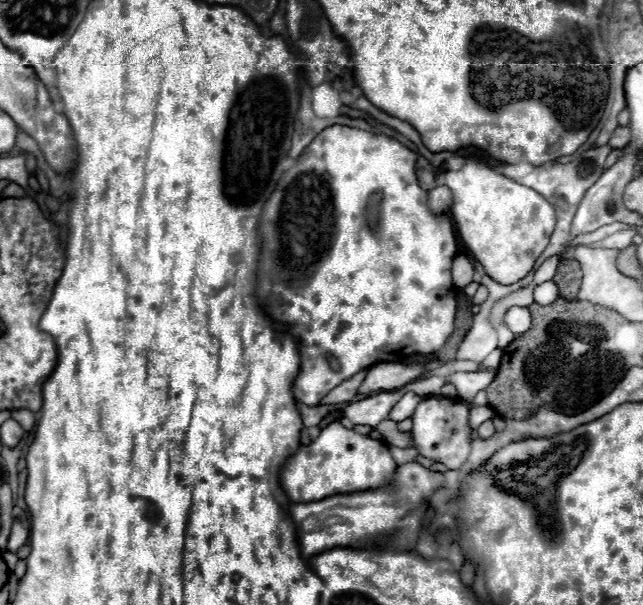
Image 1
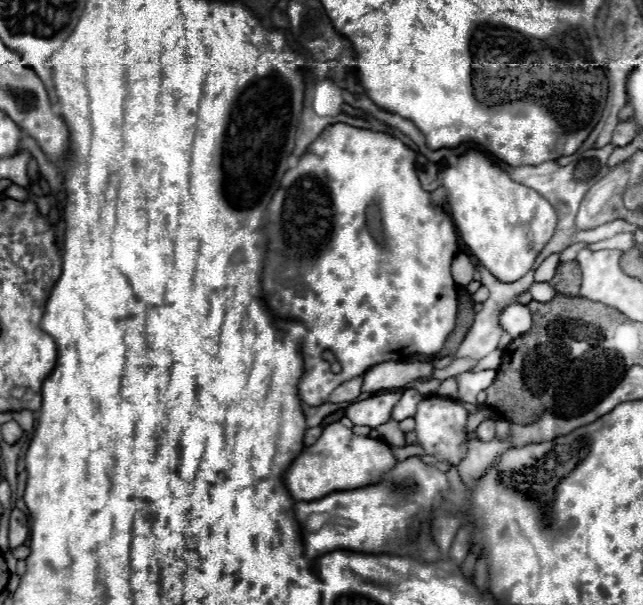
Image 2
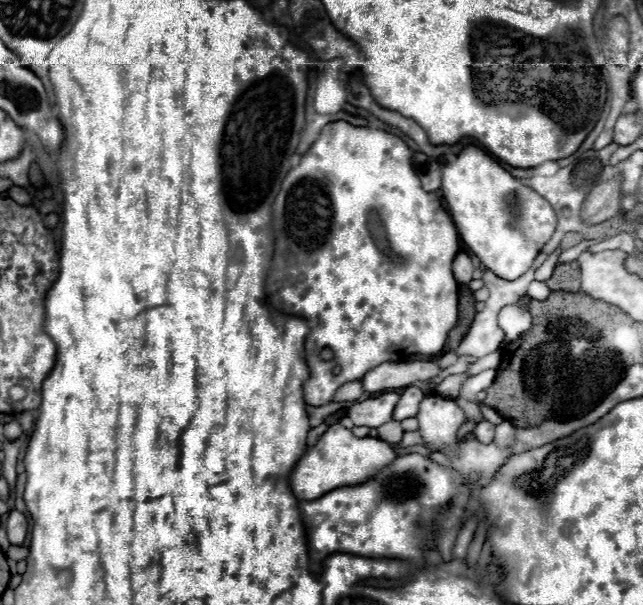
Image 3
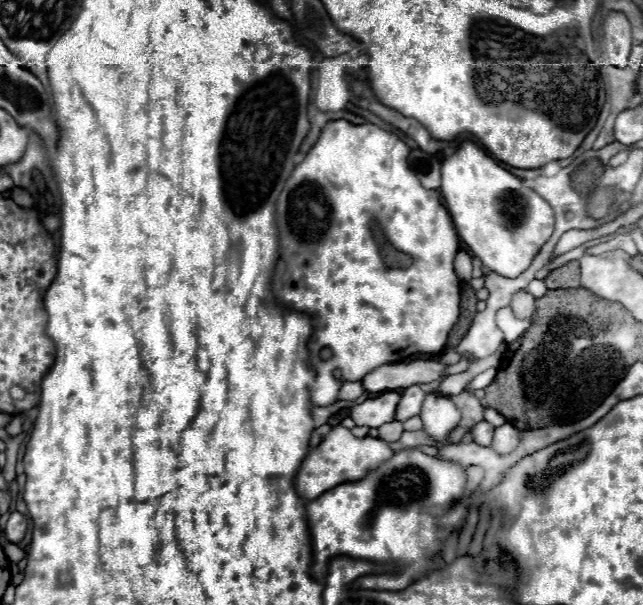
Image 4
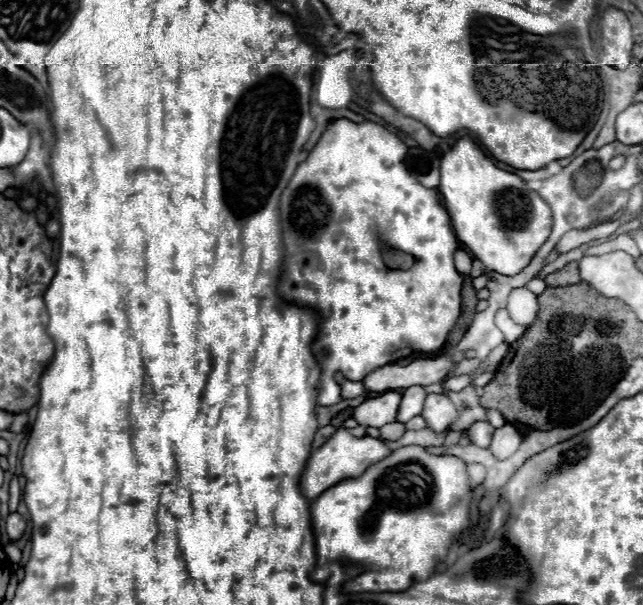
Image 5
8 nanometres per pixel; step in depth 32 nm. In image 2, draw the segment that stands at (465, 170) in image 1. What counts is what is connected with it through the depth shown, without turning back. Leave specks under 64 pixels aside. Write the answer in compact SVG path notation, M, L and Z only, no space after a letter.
M476 150L462 154L456 168L442 170L442 186L450 196L448 212L452 222L468 250L500 282L520 280L532 268L556 228L556 210L550 202L532 188L514 182Z

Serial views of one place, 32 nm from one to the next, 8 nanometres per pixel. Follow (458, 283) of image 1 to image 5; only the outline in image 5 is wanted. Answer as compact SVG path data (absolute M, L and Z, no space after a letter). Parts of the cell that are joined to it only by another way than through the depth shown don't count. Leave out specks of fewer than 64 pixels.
M456 250L454 252L454 266L460 272L460 276L468 278L470 276L470 270L472 270L472 258L464 250Z

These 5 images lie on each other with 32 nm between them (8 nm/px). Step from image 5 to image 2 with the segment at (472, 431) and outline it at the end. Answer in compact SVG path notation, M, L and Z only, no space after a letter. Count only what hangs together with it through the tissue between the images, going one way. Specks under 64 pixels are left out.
M484 420L484 422L476 428L474 436L476 436L478 440L484 440L484 442L492 440L492 438L494 438L494 422L492 422L492 420Z

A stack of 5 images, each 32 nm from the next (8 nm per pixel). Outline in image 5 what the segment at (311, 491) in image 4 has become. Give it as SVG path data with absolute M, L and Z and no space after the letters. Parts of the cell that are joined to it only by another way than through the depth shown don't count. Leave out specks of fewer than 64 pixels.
M338 428L320 448L316 448L308 462L306 462L306 468L302 472L302 478L300 478L300 492L308 498L308 500L314 500L316 496L320 496L324 490L328 490L330 486L338 484L340 480L346 480L346 478L358 478L366 472L368 466L388 458L392 454L392 450L386 446L384 440L380 438L370 438L370 436L364 436L364 438L356 438L352 436L346 428Z

